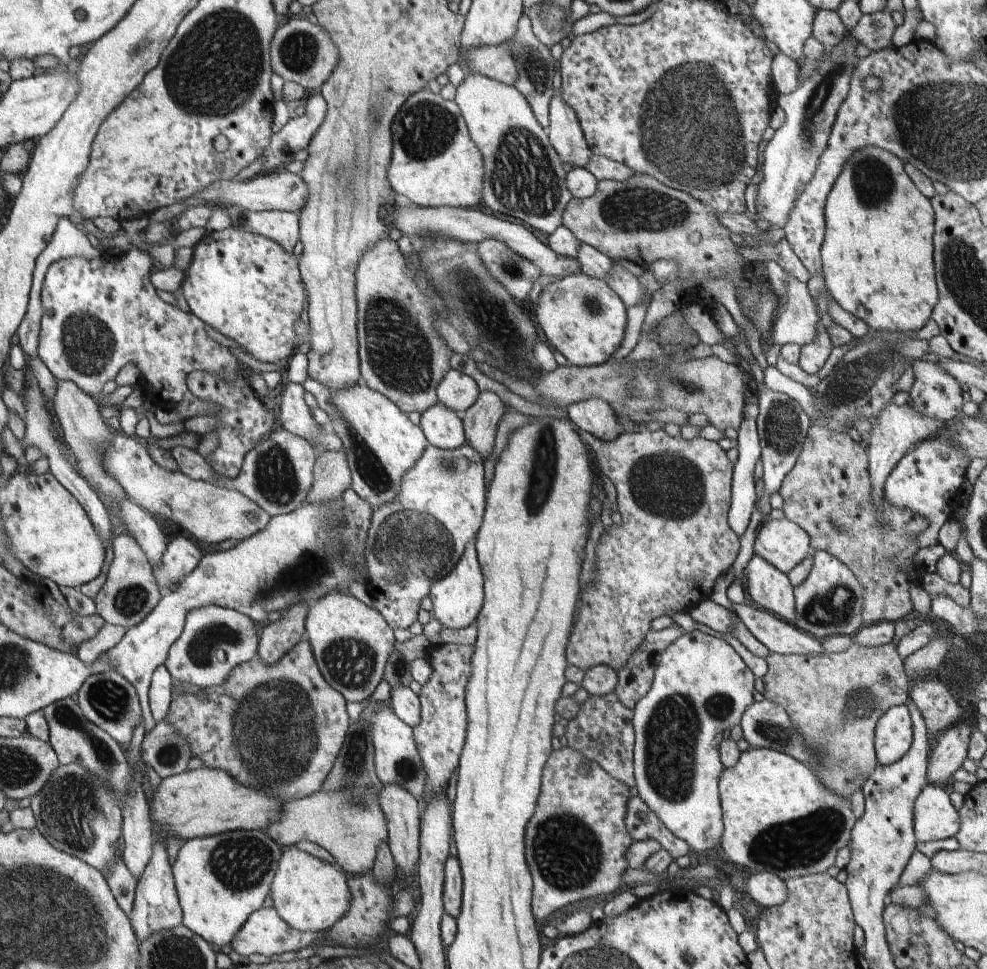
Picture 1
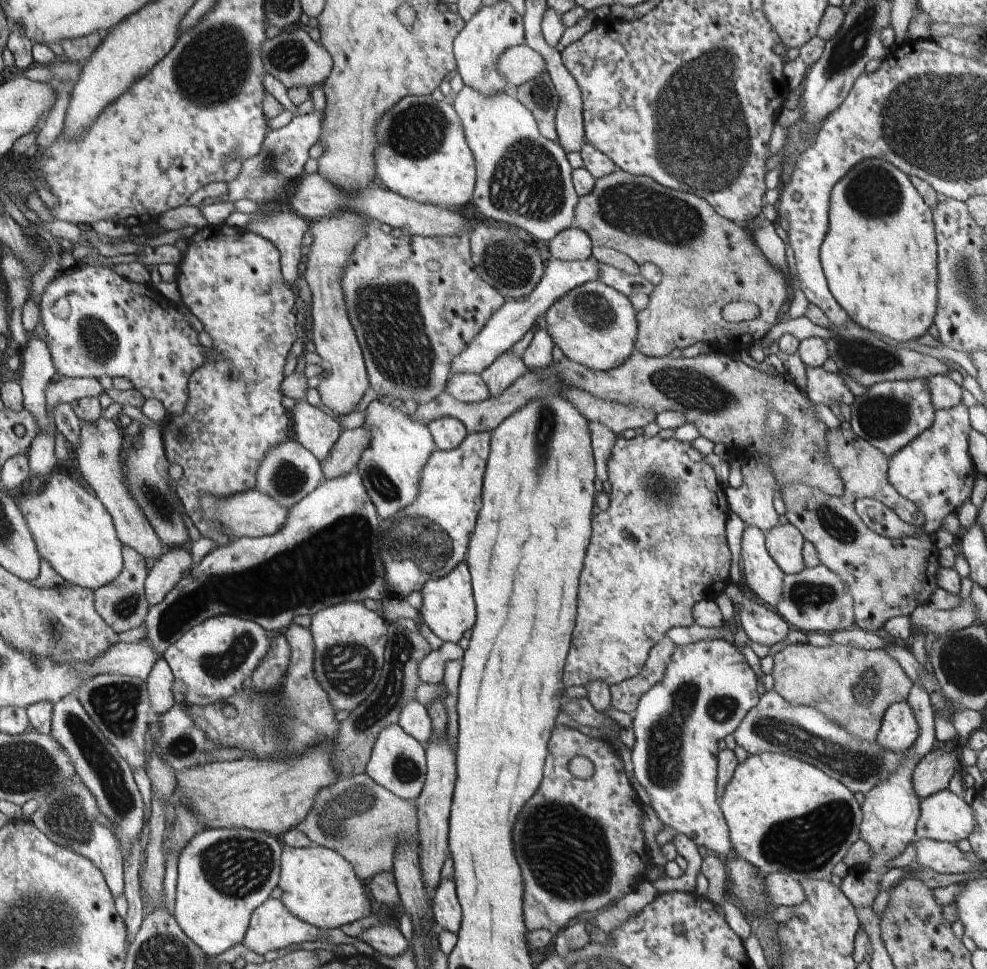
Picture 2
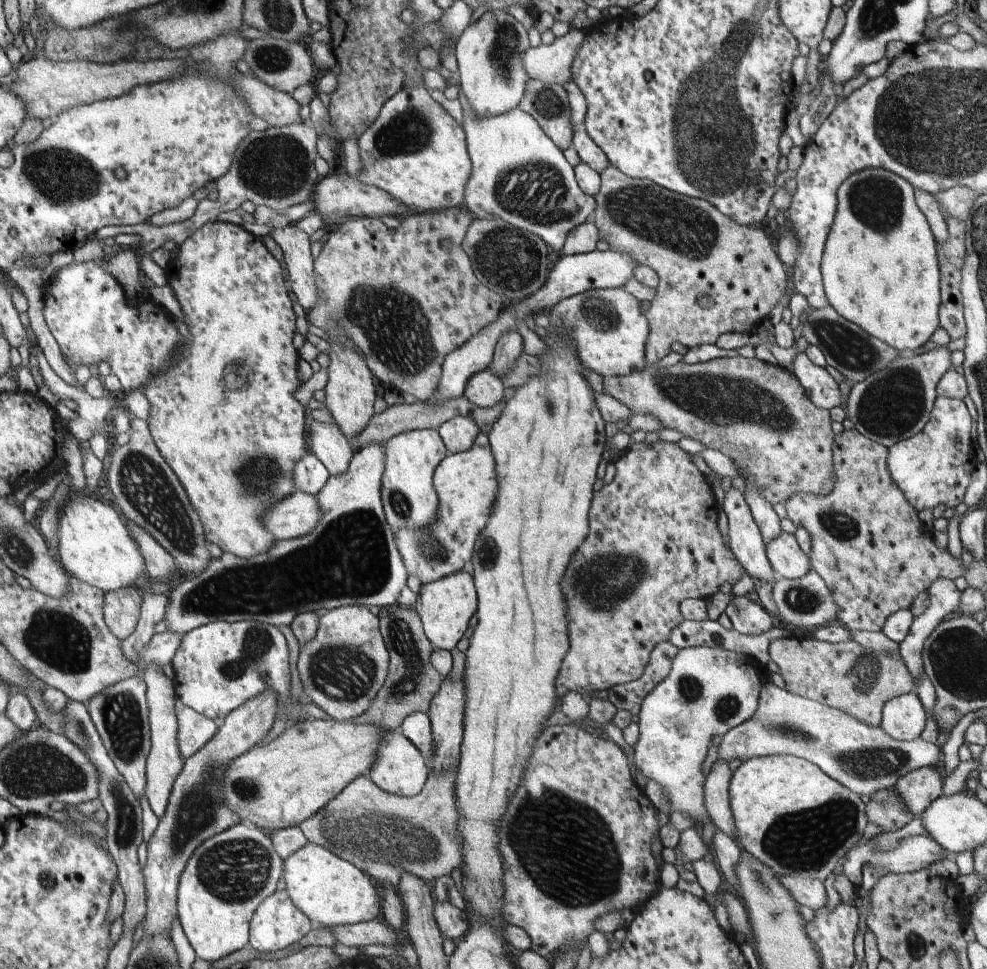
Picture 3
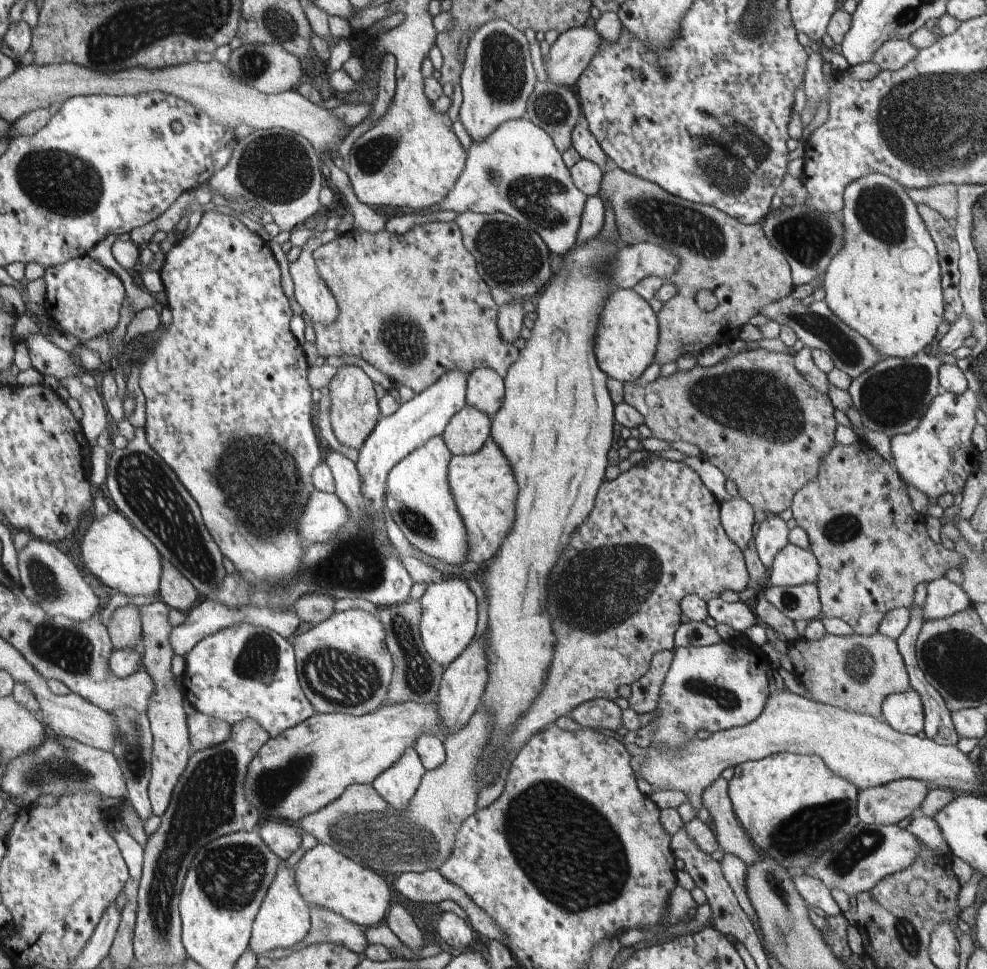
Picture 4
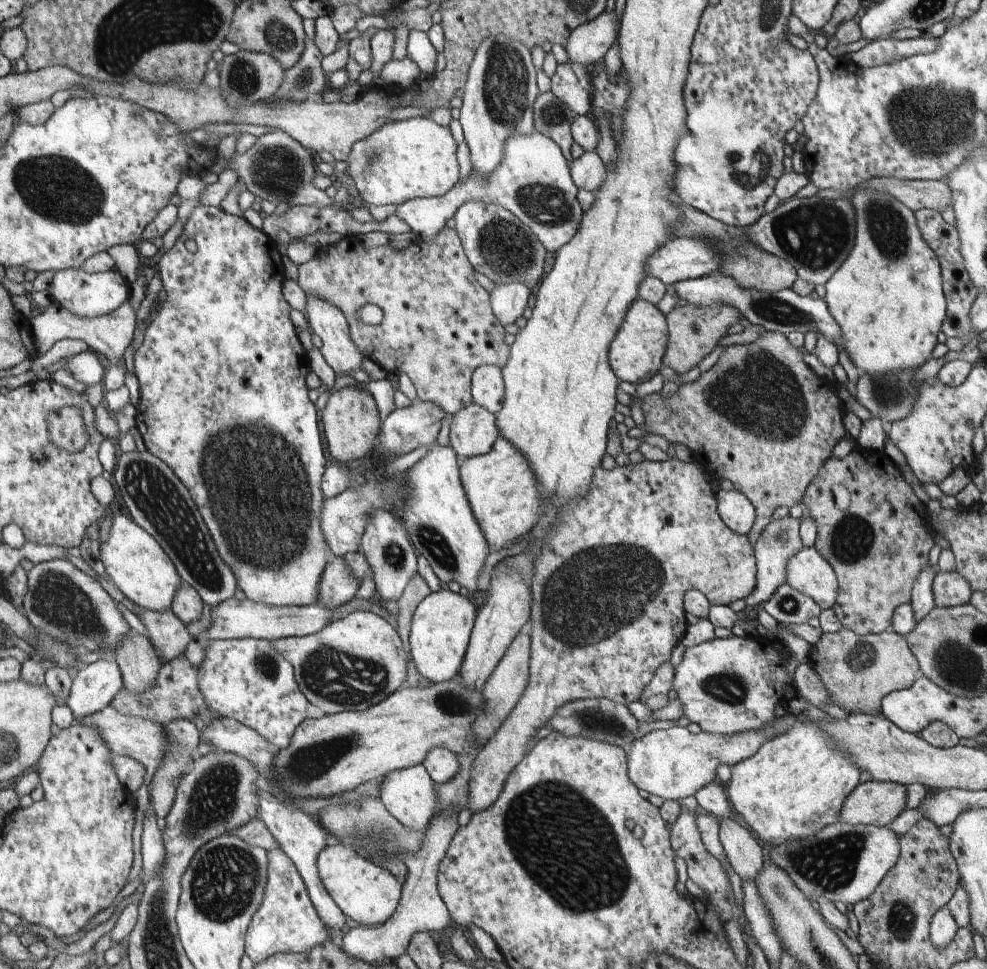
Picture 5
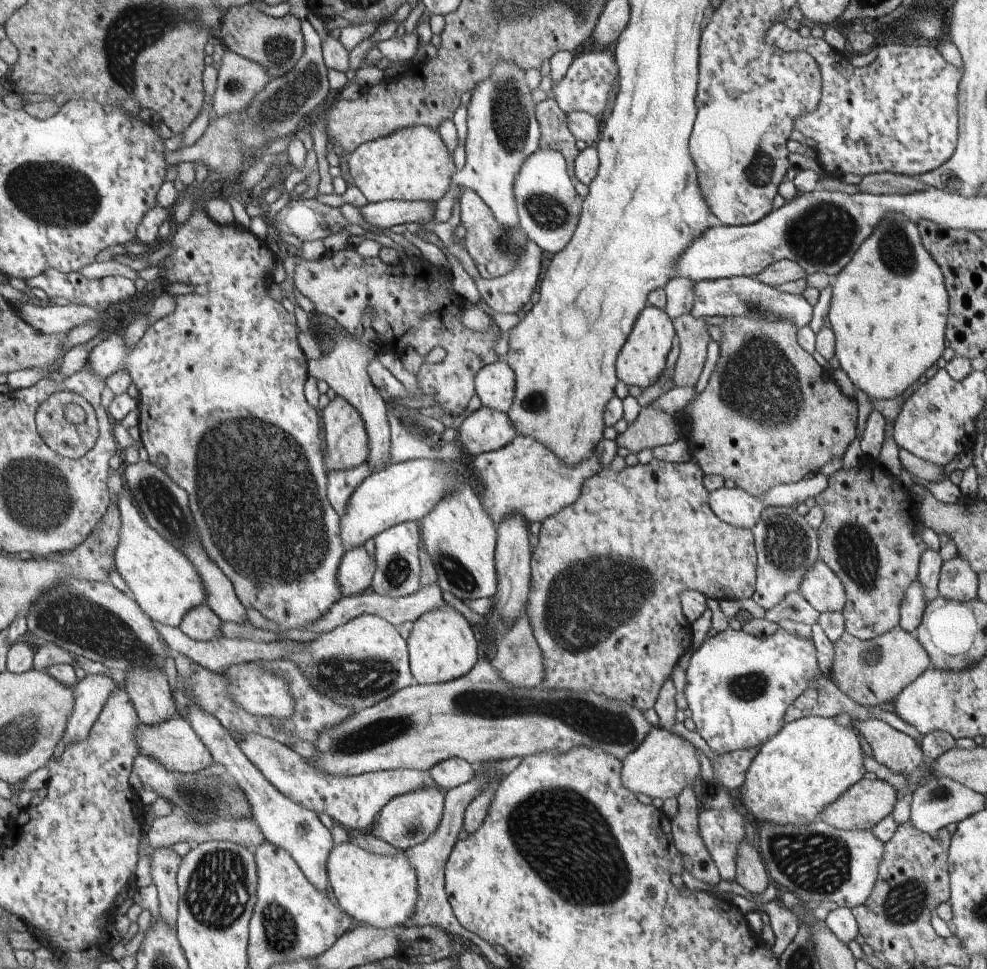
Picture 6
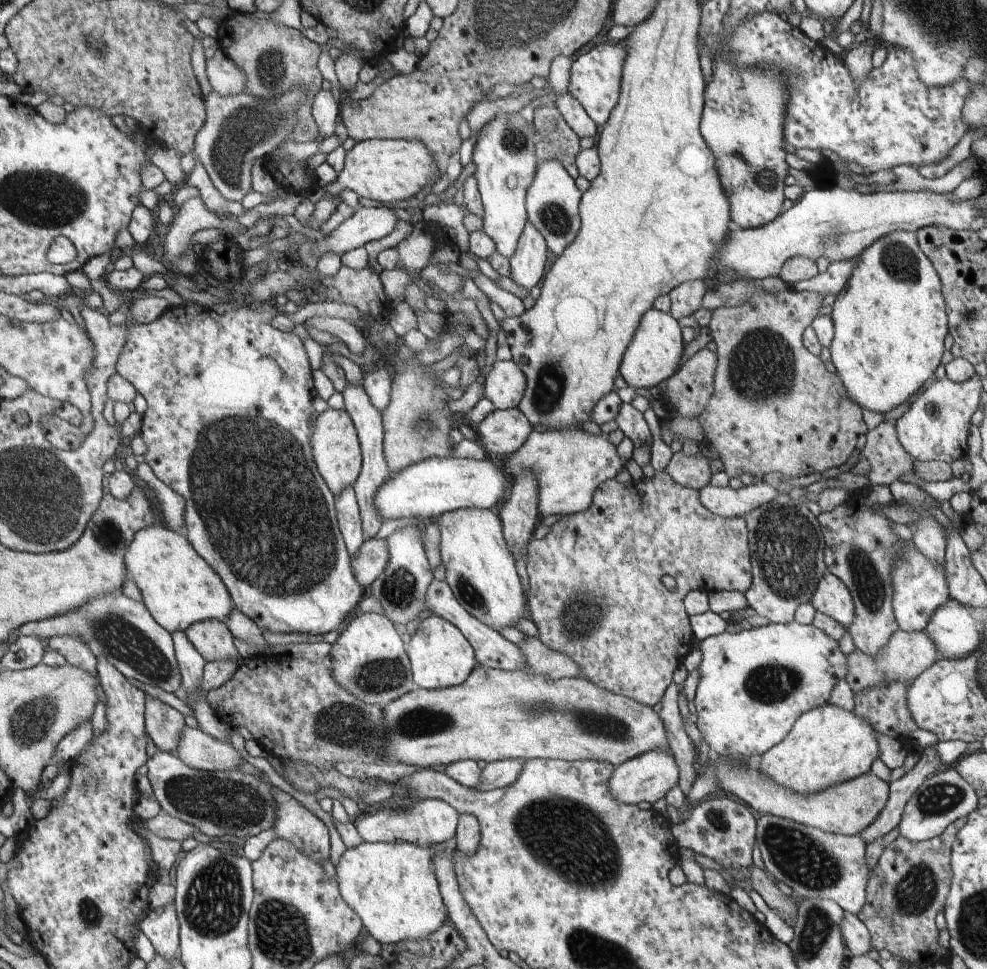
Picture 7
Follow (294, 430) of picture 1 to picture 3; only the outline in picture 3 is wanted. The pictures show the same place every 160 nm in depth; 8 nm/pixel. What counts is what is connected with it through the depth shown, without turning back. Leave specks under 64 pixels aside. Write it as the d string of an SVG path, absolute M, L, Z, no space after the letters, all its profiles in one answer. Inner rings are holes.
M311 419L309 437L312 454L318 456L331 475L338 476L347 471L354 452L351 442L336 423Z

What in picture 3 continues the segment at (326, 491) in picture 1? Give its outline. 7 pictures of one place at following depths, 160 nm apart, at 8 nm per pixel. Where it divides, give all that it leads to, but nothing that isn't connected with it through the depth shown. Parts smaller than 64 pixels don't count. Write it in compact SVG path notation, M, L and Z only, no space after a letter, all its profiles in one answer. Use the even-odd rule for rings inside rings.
M462 395L455 399L435 399L435 396L432 396L427 401L418 401L414 404L403 403L401 405L392 405L387 407L382 413L372 417L366 429L355 434L354 437L348 438L348 440L351 442L354 452L353 456L355 456L355 454L364 447L370 446L372 443L378 443L379 441L385 442L390 437L394 437L404 431L410 431L414 428L438 430L440 425L443 425L446 421L450 421L451 418L457 416L472 417L475 422L478 423L480 432L488 434L490 429L494 428L495 422L499 420L499 416L503 413L505 404L506 398L502 398L502 401L498 401L494 406L486 408L479 407Z

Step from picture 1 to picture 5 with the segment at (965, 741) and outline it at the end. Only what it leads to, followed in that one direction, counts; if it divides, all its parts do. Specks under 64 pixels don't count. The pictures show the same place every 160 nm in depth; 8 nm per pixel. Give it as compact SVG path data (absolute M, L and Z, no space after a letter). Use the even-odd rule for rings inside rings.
M858 783L845 800L840 821L886 827L906 808L906 797L906 785L902 783Z

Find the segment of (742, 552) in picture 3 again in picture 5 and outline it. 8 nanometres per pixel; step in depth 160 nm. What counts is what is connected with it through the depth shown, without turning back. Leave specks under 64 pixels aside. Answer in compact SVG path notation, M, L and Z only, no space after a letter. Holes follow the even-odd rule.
M736 489L716 491L717 514L724 524L739 535L747 535L754 524L756 511L754 505Z

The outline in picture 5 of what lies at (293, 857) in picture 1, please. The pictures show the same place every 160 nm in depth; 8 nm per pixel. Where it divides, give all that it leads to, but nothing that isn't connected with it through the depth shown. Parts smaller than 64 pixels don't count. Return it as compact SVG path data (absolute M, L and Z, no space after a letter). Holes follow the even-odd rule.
M340 843L326 845L318 853L316 864L324 888L352 925L374 928L384 924L394 914L396 906L399 905L402 886L388 869Z

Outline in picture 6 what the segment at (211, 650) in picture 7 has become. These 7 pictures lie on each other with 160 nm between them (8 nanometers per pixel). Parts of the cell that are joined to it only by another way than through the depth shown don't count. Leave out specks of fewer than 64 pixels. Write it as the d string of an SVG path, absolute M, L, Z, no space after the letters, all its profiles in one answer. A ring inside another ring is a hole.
M204 603L190 610L178 628L190 638L197 641L207 641L221 636L220 623L218 615Z

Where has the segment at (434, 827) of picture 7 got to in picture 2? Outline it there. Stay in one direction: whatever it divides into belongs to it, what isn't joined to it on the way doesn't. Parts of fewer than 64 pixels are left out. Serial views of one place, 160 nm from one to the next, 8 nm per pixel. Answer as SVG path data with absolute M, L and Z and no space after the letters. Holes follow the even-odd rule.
M398 723L389 724L377 736L371 750L371 757L367 764L368 775L386 790L397 794L401 799L416 800L423 792L427 780L426 747Z

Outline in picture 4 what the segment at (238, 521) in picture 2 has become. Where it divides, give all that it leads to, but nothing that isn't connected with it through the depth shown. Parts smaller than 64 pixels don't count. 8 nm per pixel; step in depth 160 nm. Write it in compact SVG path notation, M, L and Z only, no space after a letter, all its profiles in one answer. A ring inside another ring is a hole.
M314 490L298 522L298 532L304 542L330 541L347 524L348 510L334 493Z

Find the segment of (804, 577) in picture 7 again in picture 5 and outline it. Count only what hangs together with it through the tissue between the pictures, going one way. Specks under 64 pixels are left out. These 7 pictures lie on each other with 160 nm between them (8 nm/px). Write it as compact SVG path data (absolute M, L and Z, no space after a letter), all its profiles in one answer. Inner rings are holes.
M790 516L780 521L772 519L768 526L760 533L756 544L753 546L757 568L755 587L745 598L746 604L762 606L768 599L774 598L779 586L785 582L787 560L804 547L798 535L800 523L798 519L791 518Z

